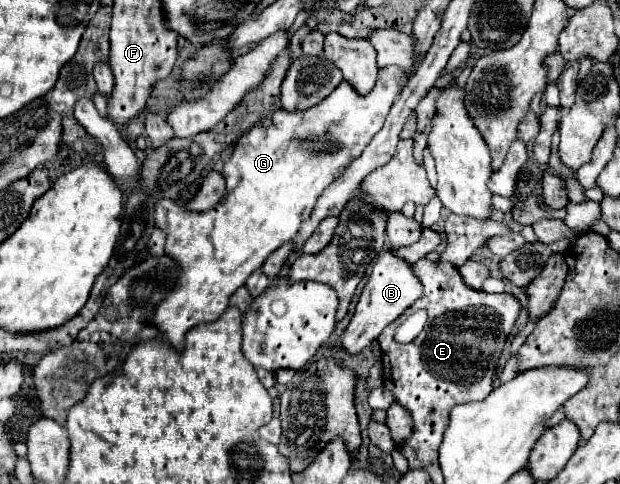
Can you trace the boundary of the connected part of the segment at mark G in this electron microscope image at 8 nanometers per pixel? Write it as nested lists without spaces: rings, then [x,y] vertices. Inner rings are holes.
[[[387,66],[379,70],[377,84],[369,94],[359,94],[349,82],[337,86],[323,102],[311,106],[311,110],[303,112],[285,112],[275,110],[271,116],[271,126],[253,126],[253,130],[245,132],[235,150],[231,160],[223,166],[223,178],[227,180],[227,192],[223,200],[207,210],[207,212],[191,212],[179,208],[173,200],[159,200],[155,204],[155,224],[159,230],[165,232],[167,244],[165,254],[181,264],[181,274],[177,276],[177,288],[171,292],[163,302],[159,302],[155,310],[153,324],[159,332],[169,340],[175,348],[183,348],[185,332],[197,324],[215,322],[225,308],[229,306],[229,296],[245,284],[245,280],[263,266],[265,258],[275,252],[281,244],[291,242],[299,232],[299,226],[311,218],[311,210],[319,200],[319,194],[335,180],[343,170],[365,150],[371,138],[383,128],[383,122],[399,98],[401,88],[409,80],[405,70],[397,66]]]

